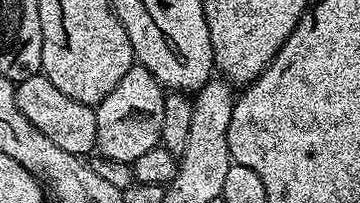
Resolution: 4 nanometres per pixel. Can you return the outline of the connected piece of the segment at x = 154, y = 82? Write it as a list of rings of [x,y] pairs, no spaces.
[[[133,64],[126,76],[118,80],[114,92],[97,104],[94,109],[98,120],[96,150],[103,157],[115,162],[135,162],[142,152],[161,145],[163,104],[166,91],[157,78],[145,66]]]

